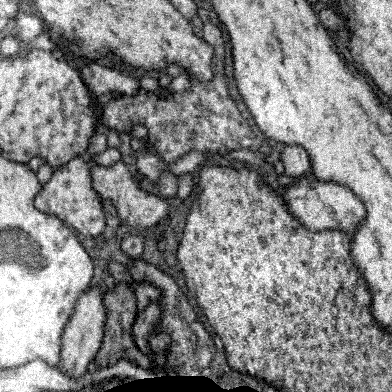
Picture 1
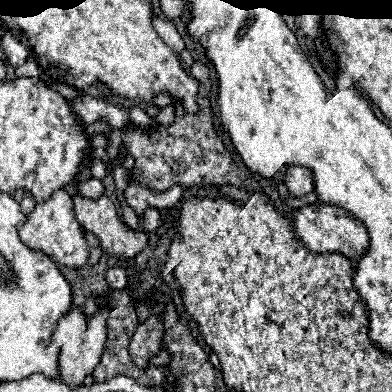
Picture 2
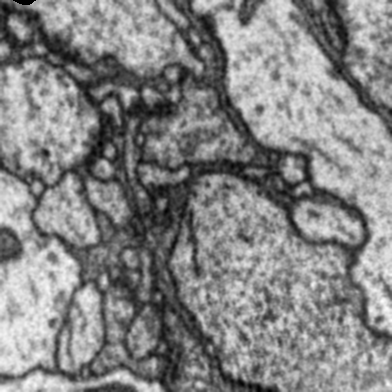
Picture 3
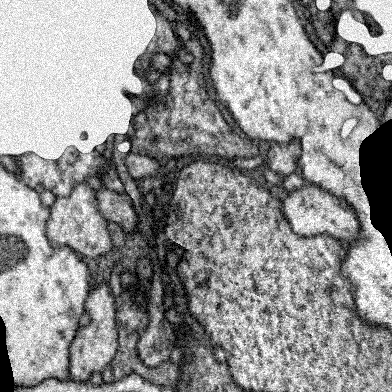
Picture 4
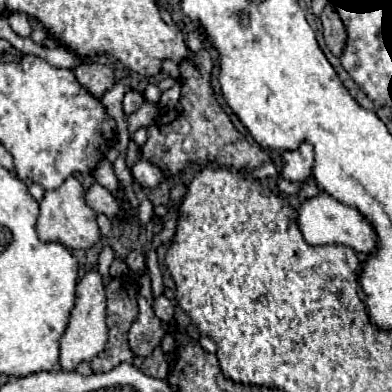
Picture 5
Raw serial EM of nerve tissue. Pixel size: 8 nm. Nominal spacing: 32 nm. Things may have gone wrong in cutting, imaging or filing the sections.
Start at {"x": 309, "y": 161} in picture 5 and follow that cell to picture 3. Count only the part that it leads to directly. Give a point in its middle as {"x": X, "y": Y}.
{"x": 294, "y": 169}

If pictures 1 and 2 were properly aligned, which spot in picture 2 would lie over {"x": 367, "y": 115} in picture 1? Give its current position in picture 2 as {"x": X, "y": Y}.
{"x": 371, "y": 138}

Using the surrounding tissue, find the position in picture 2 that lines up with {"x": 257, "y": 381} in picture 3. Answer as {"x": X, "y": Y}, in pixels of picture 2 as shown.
{"x": 260, "y": 391}

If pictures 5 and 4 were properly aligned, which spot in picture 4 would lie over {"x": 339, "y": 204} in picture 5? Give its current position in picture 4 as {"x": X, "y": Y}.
{"x": 328, "y": 195}

